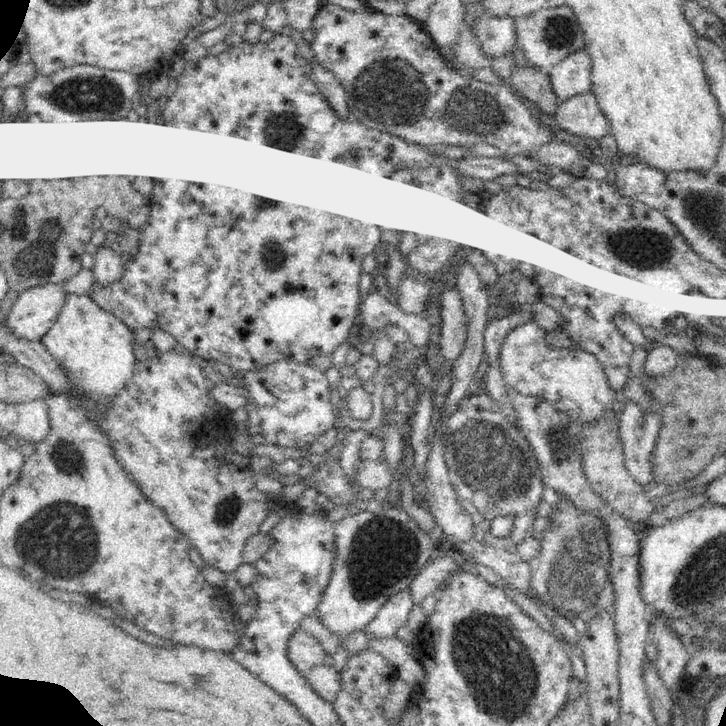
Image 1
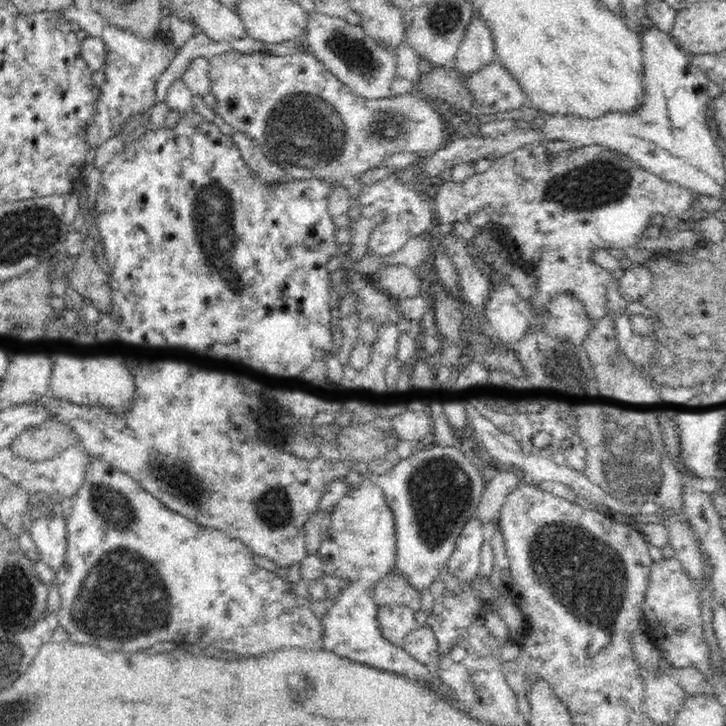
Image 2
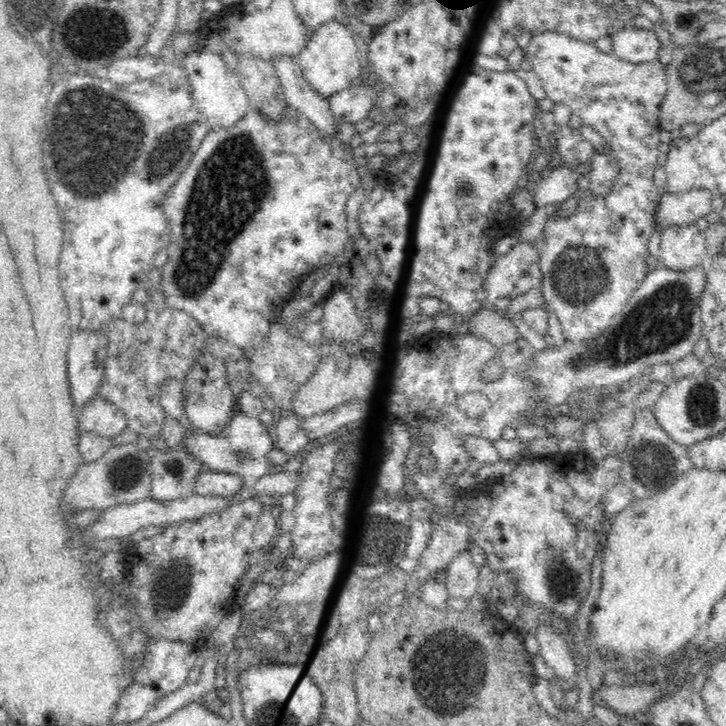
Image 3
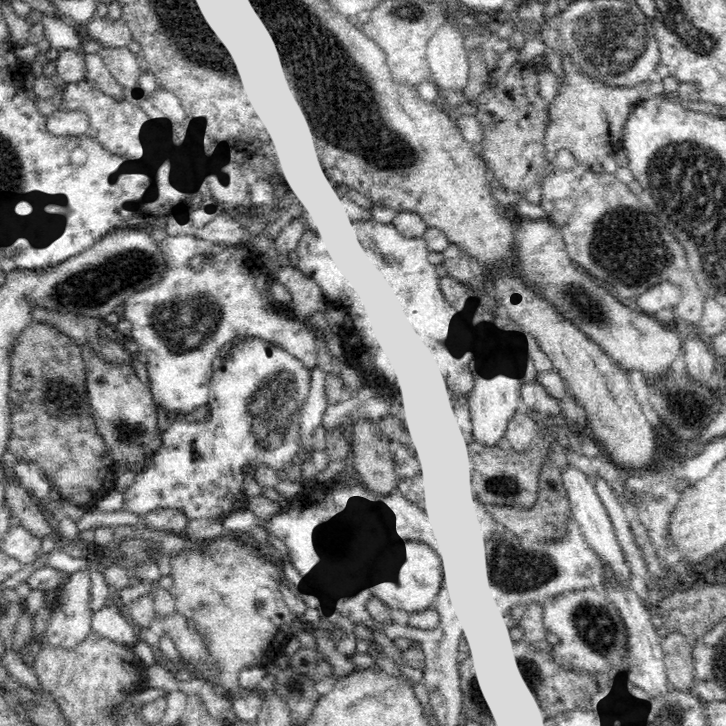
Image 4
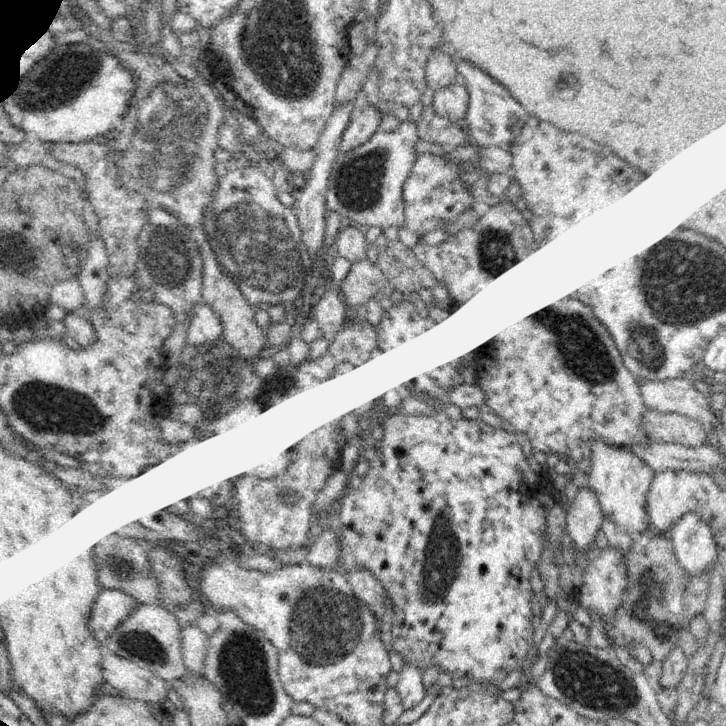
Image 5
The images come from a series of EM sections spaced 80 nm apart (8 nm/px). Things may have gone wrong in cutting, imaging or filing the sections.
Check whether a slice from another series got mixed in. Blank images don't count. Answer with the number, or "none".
4

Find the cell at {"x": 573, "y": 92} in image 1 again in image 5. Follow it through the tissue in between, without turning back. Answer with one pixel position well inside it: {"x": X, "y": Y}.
{"x": 111, "y": 605}

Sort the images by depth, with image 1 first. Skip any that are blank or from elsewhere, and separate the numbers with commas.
1, 2, 5, 3

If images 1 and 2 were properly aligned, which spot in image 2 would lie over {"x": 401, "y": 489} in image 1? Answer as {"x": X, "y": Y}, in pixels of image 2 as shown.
{"x": 438, "y": 426}

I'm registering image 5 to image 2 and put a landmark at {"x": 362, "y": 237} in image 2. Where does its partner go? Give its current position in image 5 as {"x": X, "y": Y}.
{"x": 316, "y": 501}

